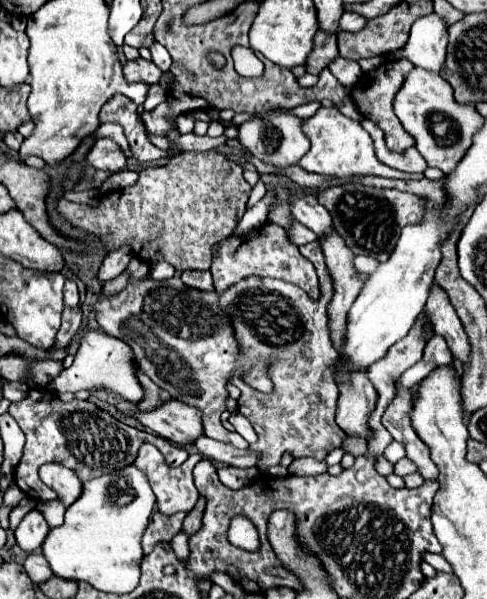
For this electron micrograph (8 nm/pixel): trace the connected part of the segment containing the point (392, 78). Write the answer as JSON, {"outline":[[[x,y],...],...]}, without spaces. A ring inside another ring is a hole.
{"outline":[[[388,59],[386,63],[382,63],[380,67],[368,71],[362,75],[362,79],[352,87],[350,91],[350,97],[356,105],[356,109],[360,111],[362,117],[374,121],[386,135],[386,145],[390,151],[394,153],[402,153],[406,151],[408,147],[414,147],[414,137],[410,133],[406,133],[406,129],[400,125],[400,121],[396,119],[396,113],[392,109],[392,103],[394,103],[394,97],[396,93],[400,91],[400,87],[404,85],[404,79],[406,75],[414,69],[412,63],[408,63],[408,59]]]}

